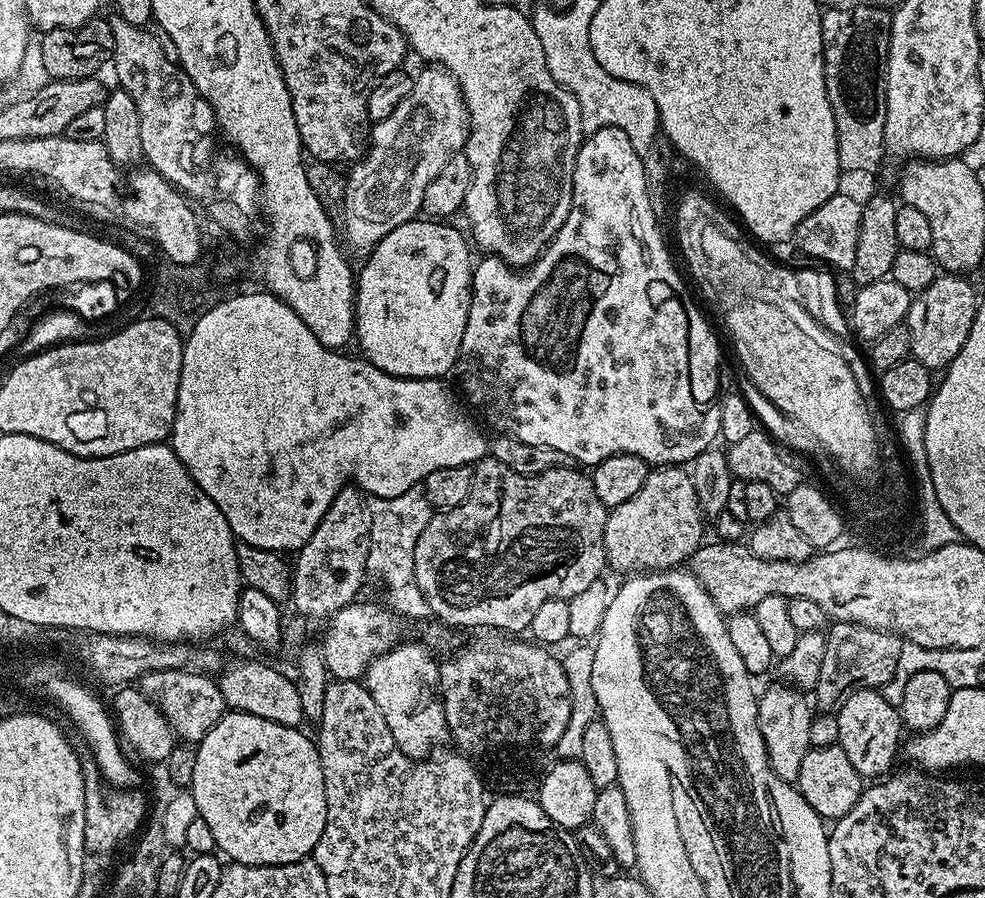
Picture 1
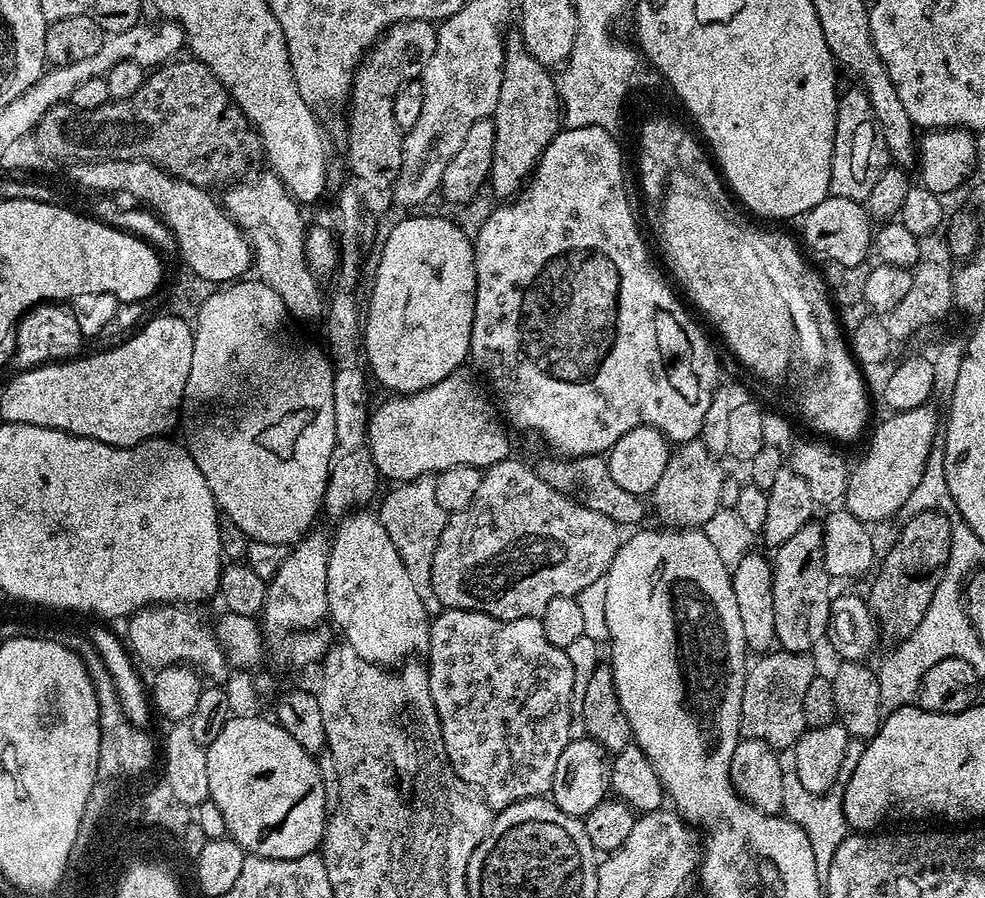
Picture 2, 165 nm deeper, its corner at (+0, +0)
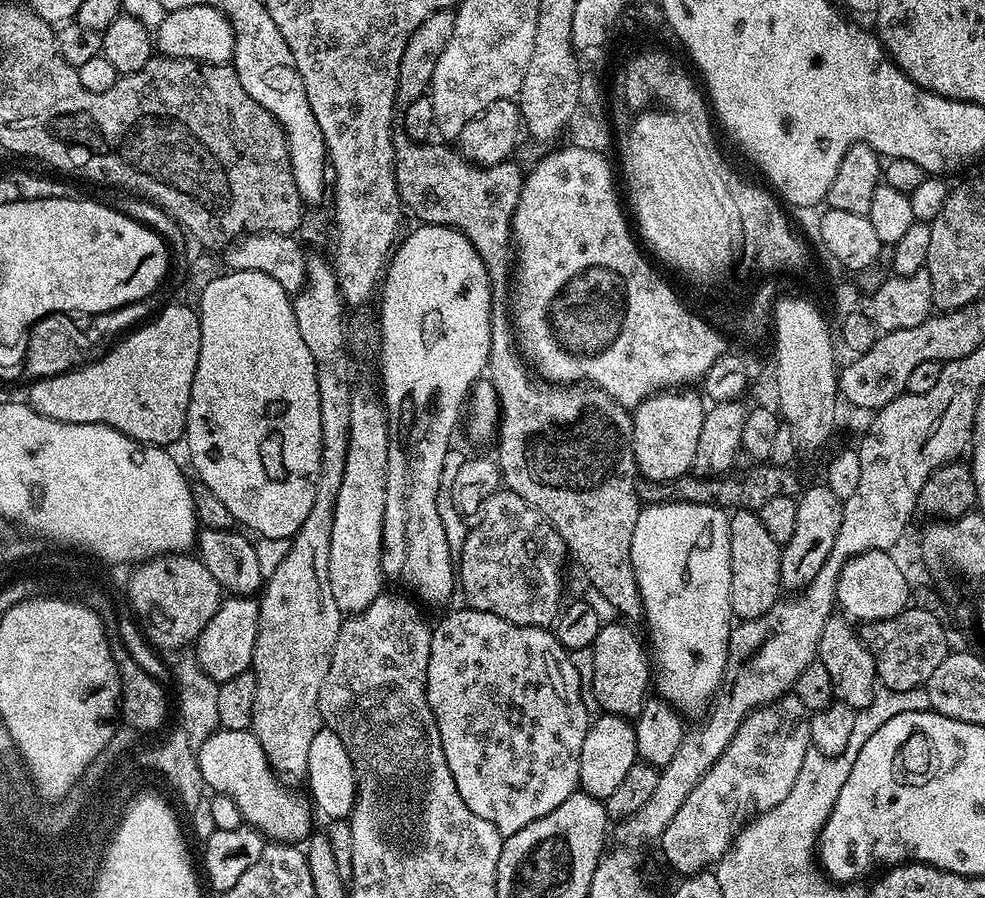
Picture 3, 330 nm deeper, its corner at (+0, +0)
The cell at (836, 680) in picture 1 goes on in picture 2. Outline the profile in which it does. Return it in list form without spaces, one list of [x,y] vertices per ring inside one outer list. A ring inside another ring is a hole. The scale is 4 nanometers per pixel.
[[[943,512],[918,513],[908,516],[906,522],[896,545],[885,556],[883,553],[880,574],[872,589],[866,592],[868,608],[879,631],[893,636],[896,642],[914,634],[918,622],[922,622],[926,606],[930,606],[930,598],[934,598],[934,590],[940,585],[951,546],[952,521]]]

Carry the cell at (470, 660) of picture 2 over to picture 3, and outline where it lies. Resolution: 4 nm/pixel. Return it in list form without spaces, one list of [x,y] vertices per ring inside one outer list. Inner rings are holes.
[[[471,606],[463,607],[457,612],[450,613],[449,616],[442,617],[432,628],[430,662],[426,670],[424,689],[428,695],[428,705],[432,711],[436,733],[440,735],[440,745],[444,751],[446,766],[450,766],[450,774],[454,778],[454,786],[462,802],[466,802],[466,806],[470,806],[470,810],[474,810],[478,818],[486,818],[486,822],[490,822],[499,830],[500,835],[505,837],[518,834],[522,826],[530,826],[530,822],[550,814],[554,806],[562,806],[562,802],[566,802],[566,798],[570,798],[570,794],[579,789],[578,758],[582,754],[582,742],[588,733],[590,715],[588,716],[588,708],[584,705],[586,696],[580,690],[578,674],[572,665],[572,657],[568,649],[557,642],[555,635],[547,627],[531,628],[521,624],[511,624],[509,620],[498,614],[481,612],[480,609]]]

